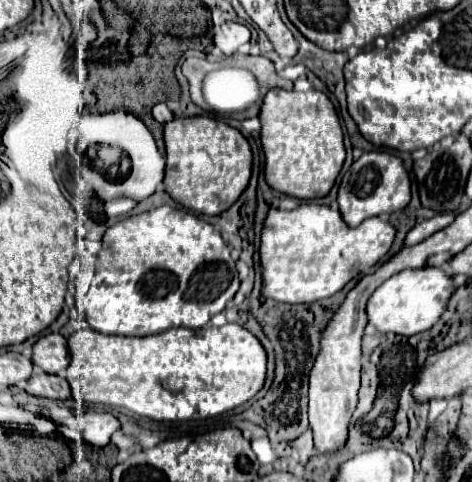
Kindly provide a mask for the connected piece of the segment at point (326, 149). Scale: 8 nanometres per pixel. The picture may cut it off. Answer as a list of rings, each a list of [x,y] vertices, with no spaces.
[[[275,88],[265,94],[259,118],[267,184],[299,200],[327,196],[345,162],[343,130],[333,102],[319,90],[287,92]]]

